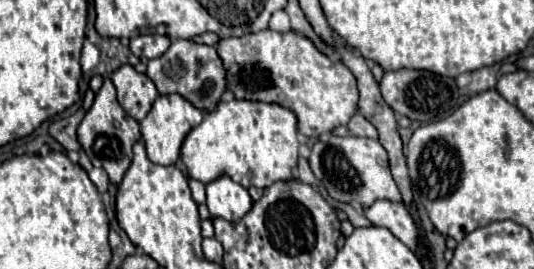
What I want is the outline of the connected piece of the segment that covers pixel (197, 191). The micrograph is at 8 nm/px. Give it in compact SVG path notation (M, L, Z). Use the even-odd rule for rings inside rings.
M189 178L189 188L191 188L191 194L193 194L193 200L197 204L203 204L205 202L205 184L199 182L199 180Z

